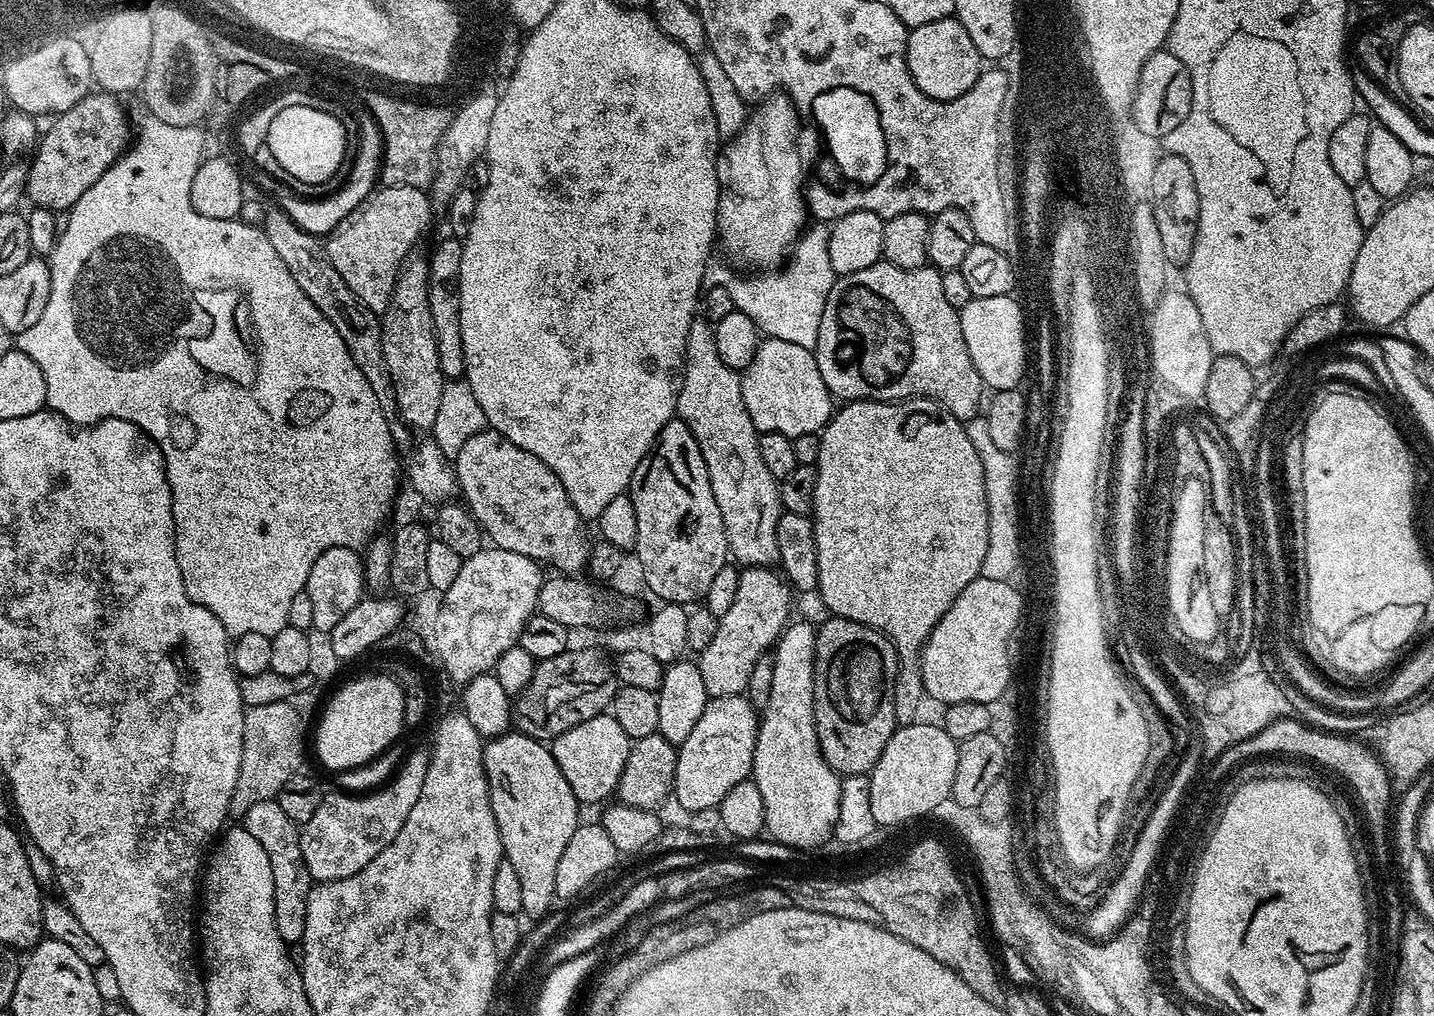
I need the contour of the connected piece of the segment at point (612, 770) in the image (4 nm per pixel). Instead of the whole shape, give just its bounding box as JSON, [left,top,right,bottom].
[550,714,632,805]

